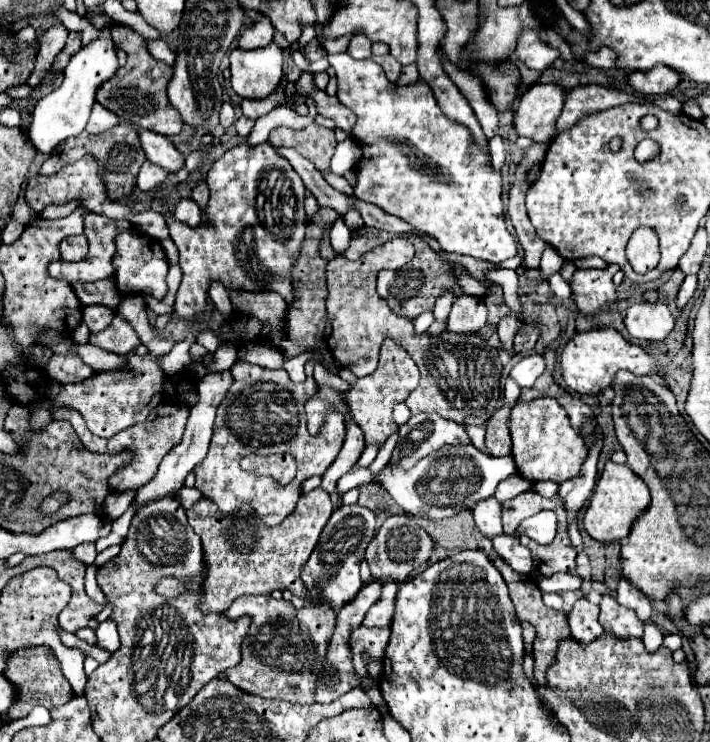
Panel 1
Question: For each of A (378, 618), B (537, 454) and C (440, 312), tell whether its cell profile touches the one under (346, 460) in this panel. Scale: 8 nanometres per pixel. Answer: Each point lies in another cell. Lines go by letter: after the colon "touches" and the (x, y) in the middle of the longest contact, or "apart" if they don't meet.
A: apart
B: apart
C: apart

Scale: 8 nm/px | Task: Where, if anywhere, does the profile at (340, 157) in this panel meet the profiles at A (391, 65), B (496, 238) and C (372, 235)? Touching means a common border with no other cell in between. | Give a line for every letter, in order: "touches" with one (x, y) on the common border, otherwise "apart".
A: apart
B: touches (360, 150)
C: apart

